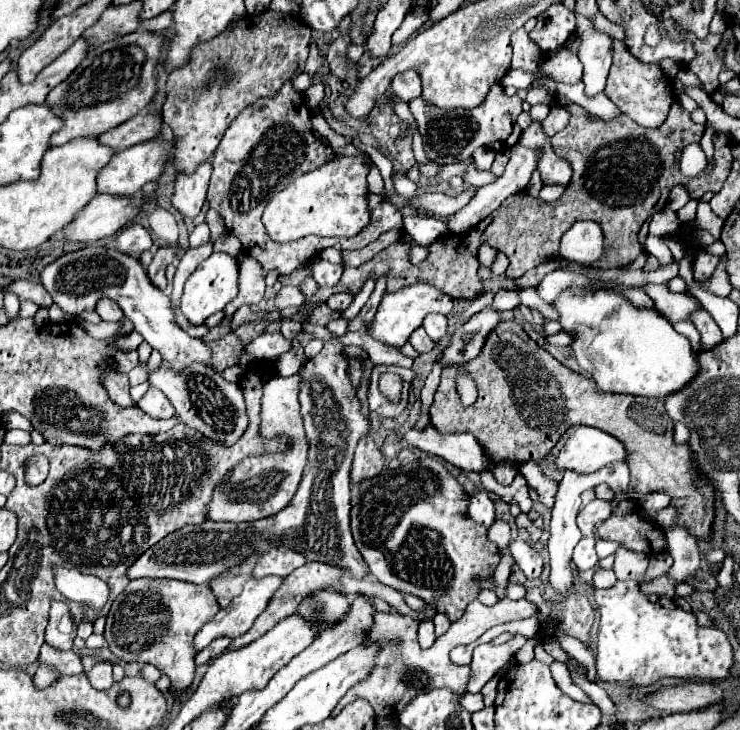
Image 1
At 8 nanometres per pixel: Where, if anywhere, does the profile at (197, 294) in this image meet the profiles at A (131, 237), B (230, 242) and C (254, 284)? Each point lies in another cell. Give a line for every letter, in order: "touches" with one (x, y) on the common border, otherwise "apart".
A: apart
B: touches (226, 252)
C: touches (238, 283)

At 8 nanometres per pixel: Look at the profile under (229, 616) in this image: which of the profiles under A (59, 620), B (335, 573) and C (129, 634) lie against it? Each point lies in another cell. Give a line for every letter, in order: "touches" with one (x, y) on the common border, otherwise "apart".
A: apart
B: touches (261, 612)
C: touches (200, 629)

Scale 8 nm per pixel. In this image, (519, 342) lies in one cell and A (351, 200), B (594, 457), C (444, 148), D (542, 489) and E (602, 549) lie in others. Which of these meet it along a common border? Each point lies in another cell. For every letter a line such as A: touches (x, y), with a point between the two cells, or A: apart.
A: apart
B: touches (610, 434)
C: apart
D: touches (527, 463)
E: apart

